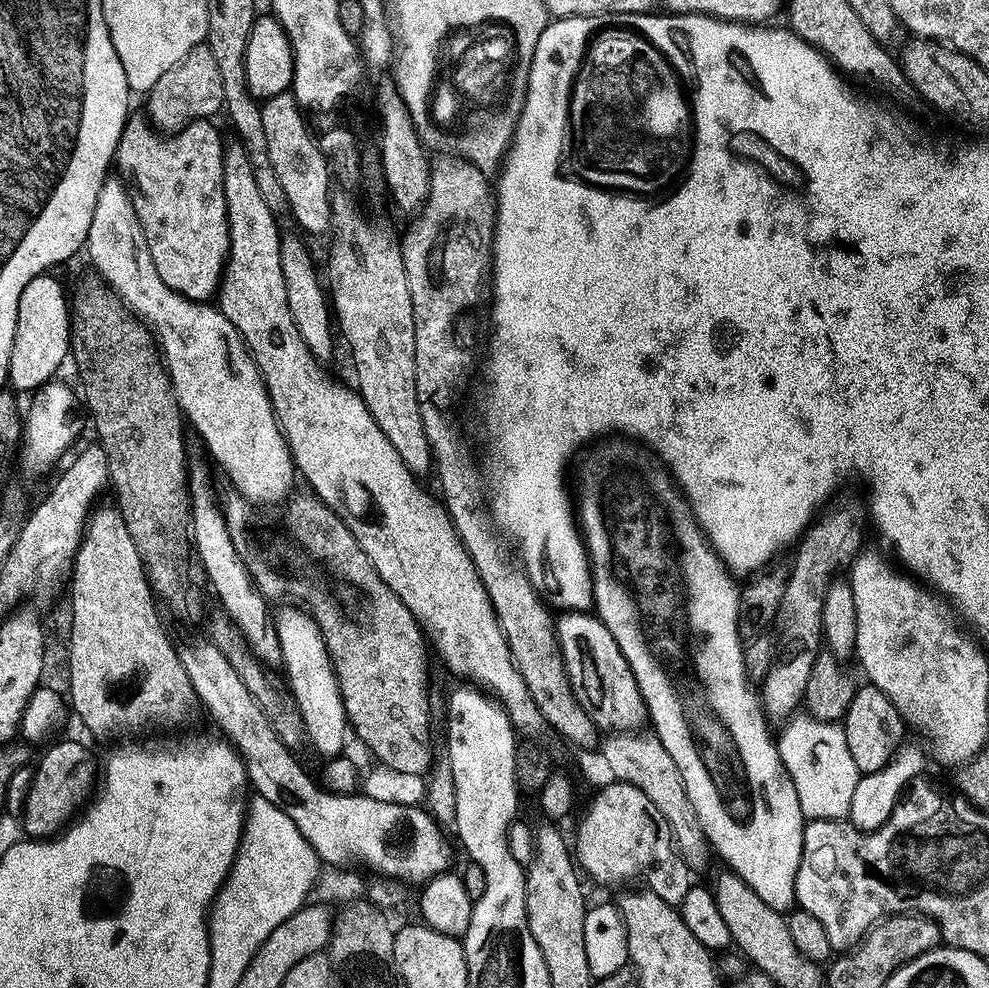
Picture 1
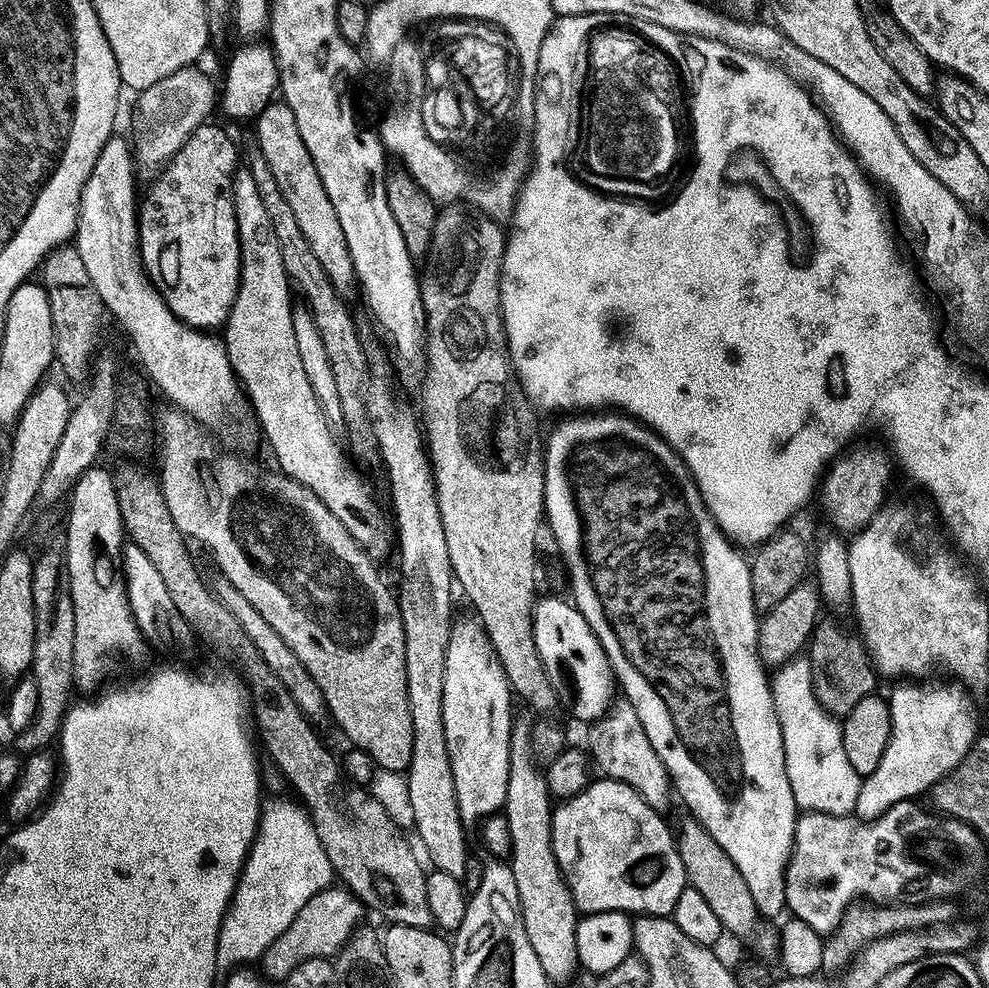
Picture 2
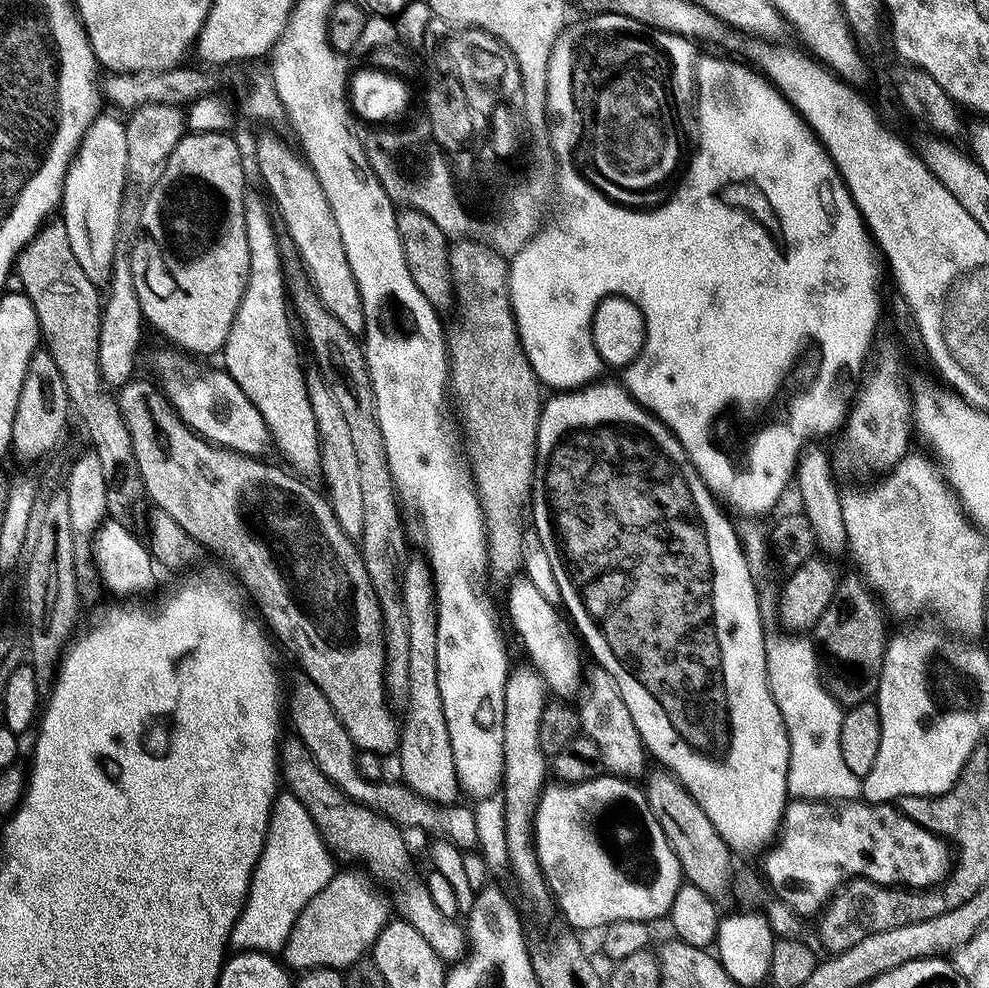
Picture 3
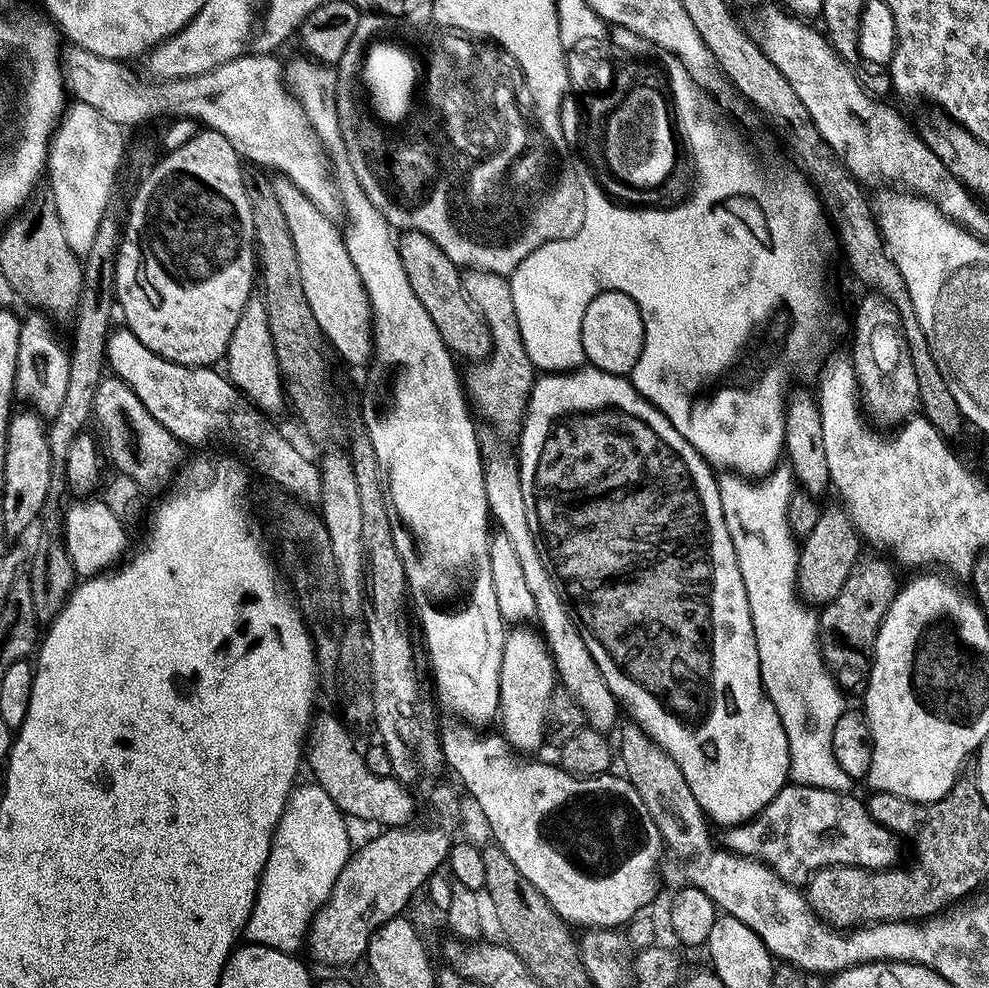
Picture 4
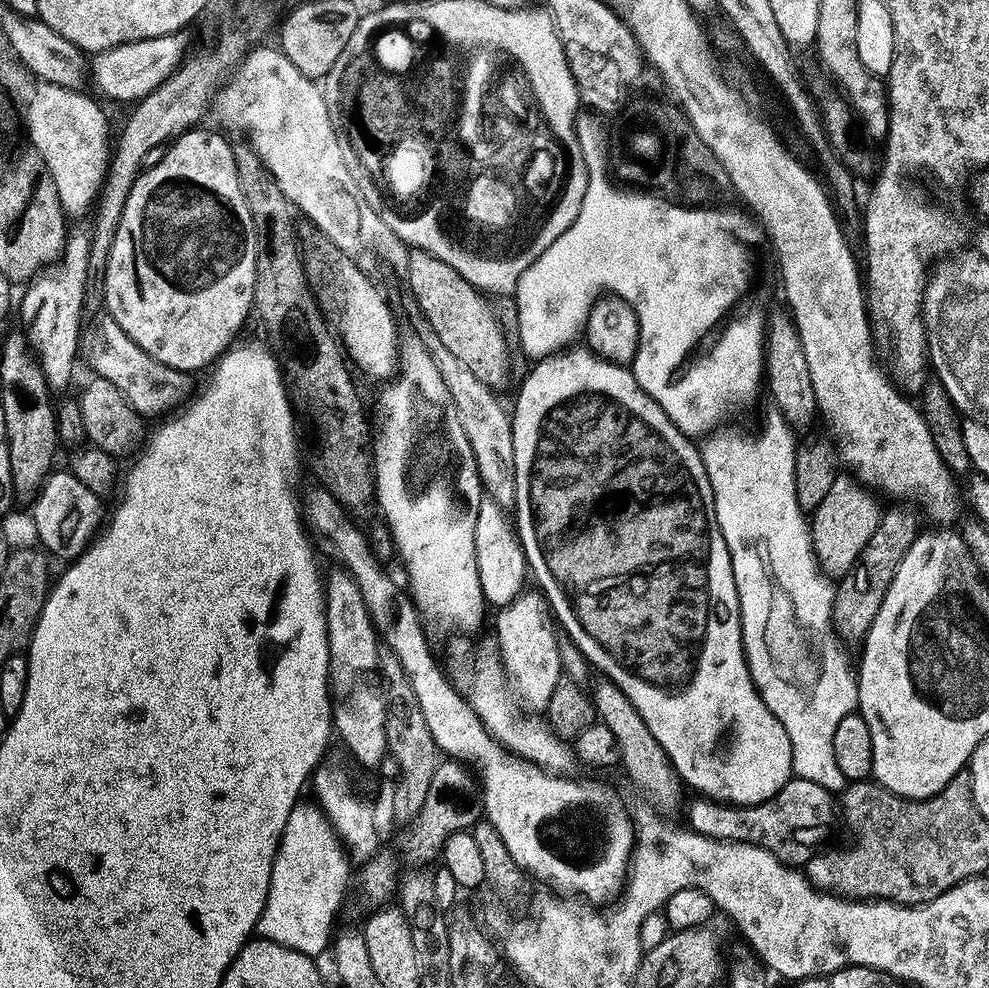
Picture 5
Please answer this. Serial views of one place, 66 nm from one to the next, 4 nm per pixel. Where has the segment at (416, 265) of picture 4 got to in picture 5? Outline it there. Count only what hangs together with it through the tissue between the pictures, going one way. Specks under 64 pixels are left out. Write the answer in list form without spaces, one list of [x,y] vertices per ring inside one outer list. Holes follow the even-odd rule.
[[[412,250],[408,256],[408,288],[428,323],[427,327],[438,334],[446,350],[450,350],[462,366],[470,366],[482,383],[493,390],[500,390],[508,380],[508,367],[512,360],[508,357],[508,340],[504,337],[506,328],[500,323],[494,304],[487,300],[489,297],[483,291],[471,285],[454,267],[434,254]]]

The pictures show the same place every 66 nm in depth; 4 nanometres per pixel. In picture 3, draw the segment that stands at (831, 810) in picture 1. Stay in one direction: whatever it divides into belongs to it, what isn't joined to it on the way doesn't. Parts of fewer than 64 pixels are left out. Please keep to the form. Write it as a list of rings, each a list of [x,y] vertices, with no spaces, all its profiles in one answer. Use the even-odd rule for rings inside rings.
[[[800,634],[779,635],[767,637],[766,670],[770,694],[774,694],[774,702],[778,702],[782,722],[788,731],[788,795],[797,800],[855,801],[861,795],[862,780],[846,767],[842,758],[840,723],[844,712],[824,689],[813,641]]]

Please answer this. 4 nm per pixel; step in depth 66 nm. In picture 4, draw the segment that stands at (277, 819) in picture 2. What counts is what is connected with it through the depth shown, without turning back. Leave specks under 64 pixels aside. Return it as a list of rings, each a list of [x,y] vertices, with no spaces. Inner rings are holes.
[[[315,782],[297,783],[288,795],[288,805],[280,821],[276,823],[276,837],[272,839],[272,849],[264,872],[260,875],[260,889],[252,907],[244,936],[253,944],[265,944],[283,952],[295,953],[296,947],[305,943],[309,925],[316,912],[323,907],[332,893],[332,887],[339,872],[347,864],[350,855],[348,848],[348,828],[344,825],[346,816],[336,808],[334,801],[327,796],[322,786]]]

